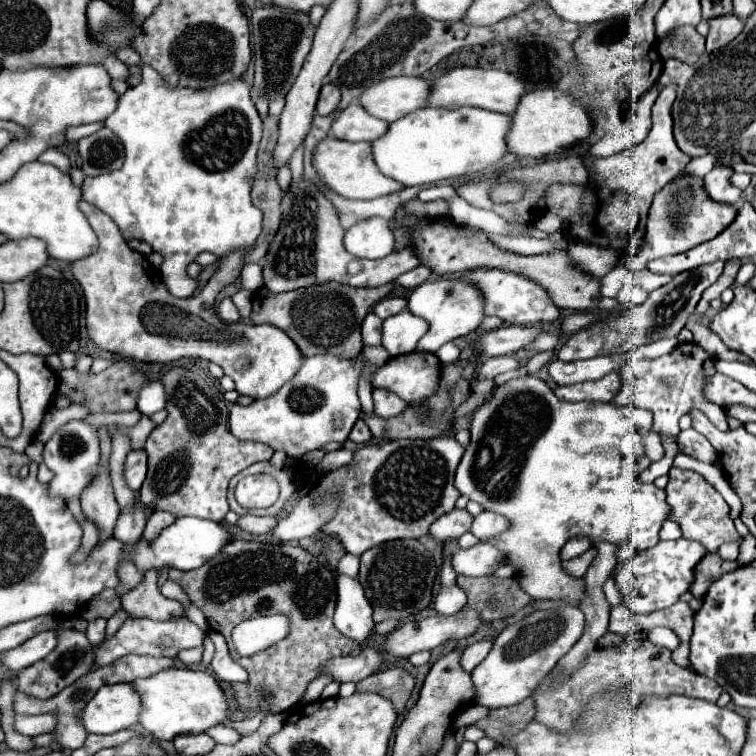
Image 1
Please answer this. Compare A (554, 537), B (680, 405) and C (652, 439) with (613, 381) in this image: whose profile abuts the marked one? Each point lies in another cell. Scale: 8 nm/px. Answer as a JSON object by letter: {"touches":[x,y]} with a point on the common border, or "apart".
{"A":{"touches":[579,401]},"B":{"touches":[620,388]},"C":"apart"}

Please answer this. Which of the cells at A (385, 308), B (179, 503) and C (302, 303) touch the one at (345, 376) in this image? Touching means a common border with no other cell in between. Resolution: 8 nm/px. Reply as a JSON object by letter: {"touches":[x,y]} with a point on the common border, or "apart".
{"A":"apart","B":{"touches":[245,440]},"C":{"touches":[334,355]}}

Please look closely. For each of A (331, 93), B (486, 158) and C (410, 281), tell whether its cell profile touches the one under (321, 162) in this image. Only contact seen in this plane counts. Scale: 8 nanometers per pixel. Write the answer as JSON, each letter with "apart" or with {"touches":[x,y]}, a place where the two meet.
{"A":"apart","B":{"touches":[379,169]},"C":"apart"}

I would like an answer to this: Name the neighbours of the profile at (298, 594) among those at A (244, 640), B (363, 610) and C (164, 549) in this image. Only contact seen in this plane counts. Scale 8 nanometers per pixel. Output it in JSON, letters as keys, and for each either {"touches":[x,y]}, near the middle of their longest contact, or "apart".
{"A":{"touches":[252,618]},"B":{"touches":[334,612]},"C":{"touches":[202,564]}}

